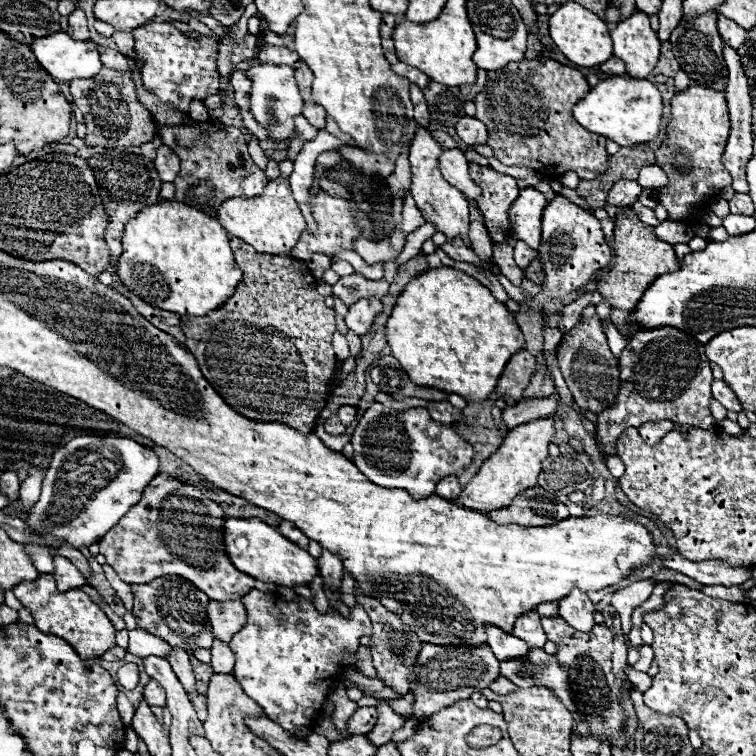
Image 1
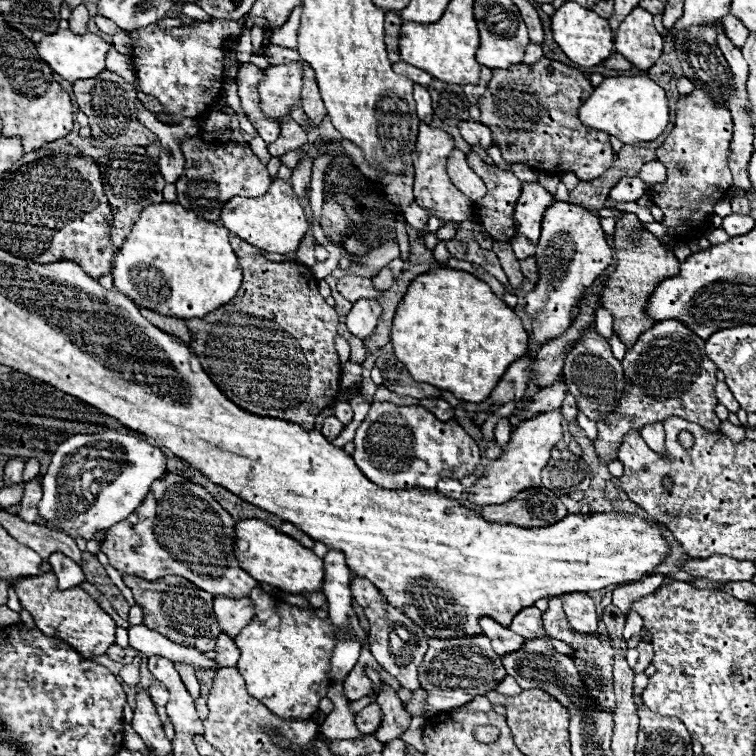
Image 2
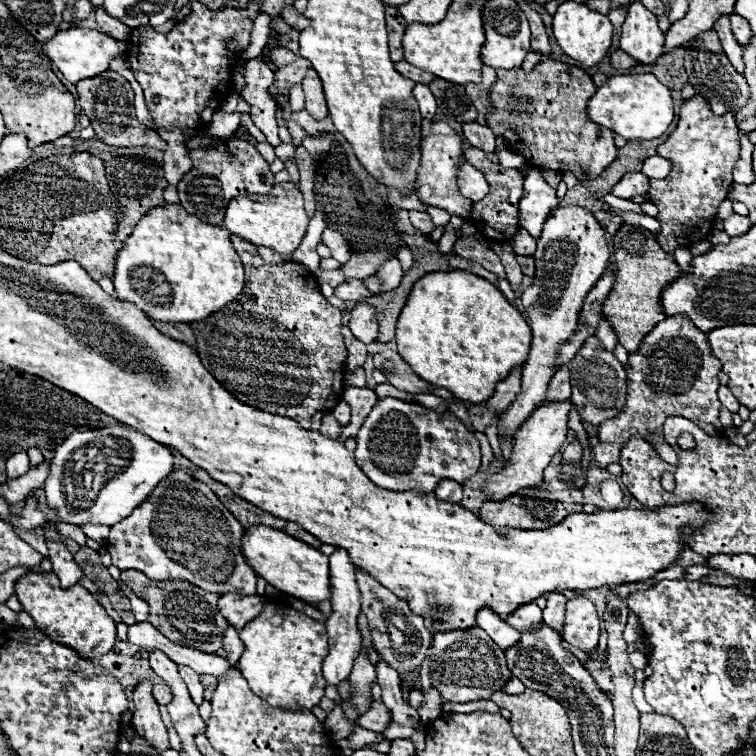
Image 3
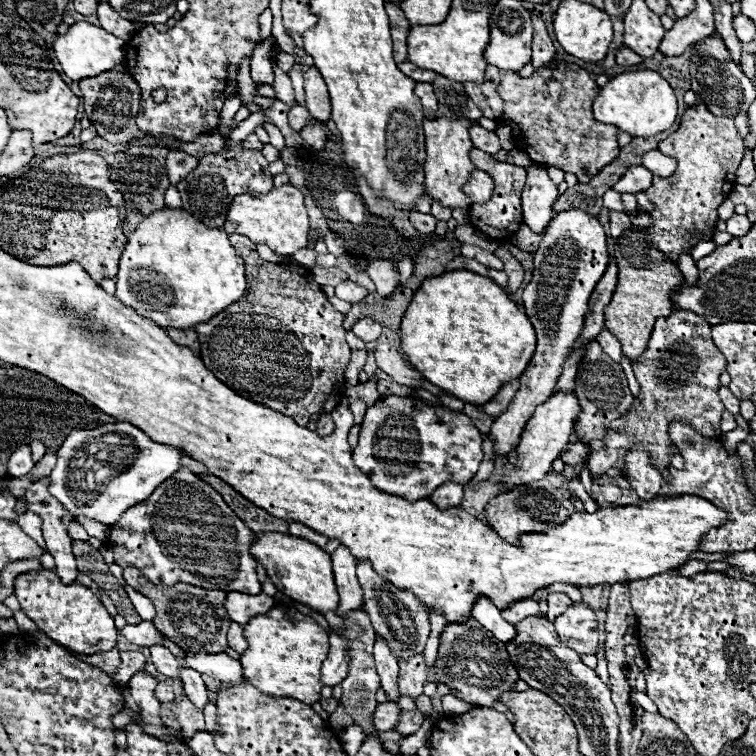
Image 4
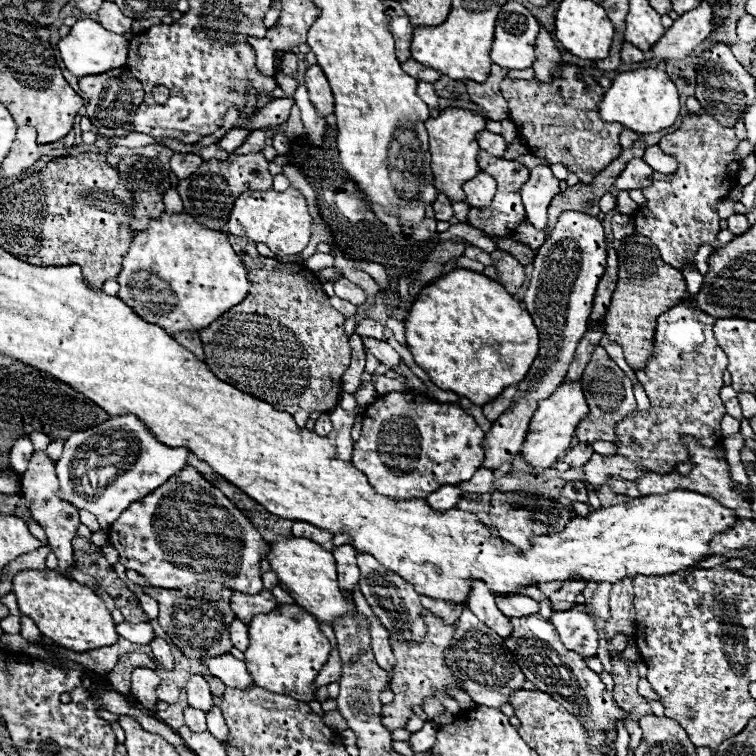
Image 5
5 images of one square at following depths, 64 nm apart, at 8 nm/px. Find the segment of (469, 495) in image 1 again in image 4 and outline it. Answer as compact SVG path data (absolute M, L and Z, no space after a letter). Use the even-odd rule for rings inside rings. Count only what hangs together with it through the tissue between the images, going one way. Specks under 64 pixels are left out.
M556 392L546 402L542 402L536 408L534 416L528 420L528 424L522 432L520 444L516 448L516 454L518 454L516 468L524 470L524 474L508 472L500 480L508 486L516 486L516 484L526 484L526 482L534 482L534 480L544 478L544 474L550 472L552 462L568 448L570 434L574 430L574 420L578 418L578 414L580 414L580 402L574 392Z

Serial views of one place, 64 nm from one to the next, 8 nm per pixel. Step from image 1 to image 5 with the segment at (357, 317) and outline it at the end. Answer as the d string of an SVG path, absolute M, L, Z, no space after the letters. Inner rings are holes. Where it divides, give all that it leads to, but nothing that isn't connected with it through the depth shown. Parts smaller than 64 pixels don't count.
M362 320L362 322L356 326L356 334L368 336L368 338L378 338L378 340L382 340L382 332L384 332L384 326L382 326L380 322L374 322L374 320Z

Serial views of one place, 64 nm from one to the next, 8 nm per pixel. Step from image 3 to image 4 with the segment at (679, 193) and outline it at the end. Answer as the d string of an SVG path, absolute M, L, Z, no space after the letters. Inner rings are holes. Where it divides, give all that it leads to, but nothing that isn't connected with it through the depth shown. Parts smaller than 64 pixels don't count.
M698 102L686 108L678 130L662 140L658 150L676 158L678 168L670 178L654 176L652 186L644 192L654 204L654 210L648 212L652 228L644 232L670 262L678 262L682 252L692 252L698 242L712 240L718 222L716 210L736 186L736 166L744 156L744 144L732 118L718 118Z

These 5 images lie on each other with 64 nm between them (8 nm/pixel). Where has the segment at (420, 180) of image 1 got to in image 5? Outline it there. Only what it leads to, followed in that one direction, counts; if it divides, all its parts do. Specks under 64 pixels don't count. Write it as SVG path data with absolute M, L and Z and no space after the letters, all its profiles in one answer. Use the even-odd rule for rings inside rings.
M450 106L446 108L438 118L430 118L426 124L428 136L430 136L430 154L432 154L432 172L434 172L434 184L440 192L444 192L452 202L454 200L462 200L464 198L464 190L462 184L470 178L474 178L480 170L478 170L478 162L476 162L476 154L478 154L478 146L476 146L476 134L480 130L486 128L488 124L488 116L484 114L484 110L480 108L480 112L472 112L466 108L456 108Z

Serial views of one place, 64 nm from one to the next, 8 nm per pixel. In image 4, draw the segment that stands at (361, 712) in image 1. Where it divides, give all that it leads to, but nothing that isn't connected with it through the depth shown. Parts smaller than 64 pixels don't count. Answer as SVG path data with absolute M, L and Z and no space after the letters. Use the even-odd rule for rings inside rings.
M384 702L374 712L374 726L380 732L394 730L394 726L398 724L398 718L400 718L400 706L398 706L398 702Z

